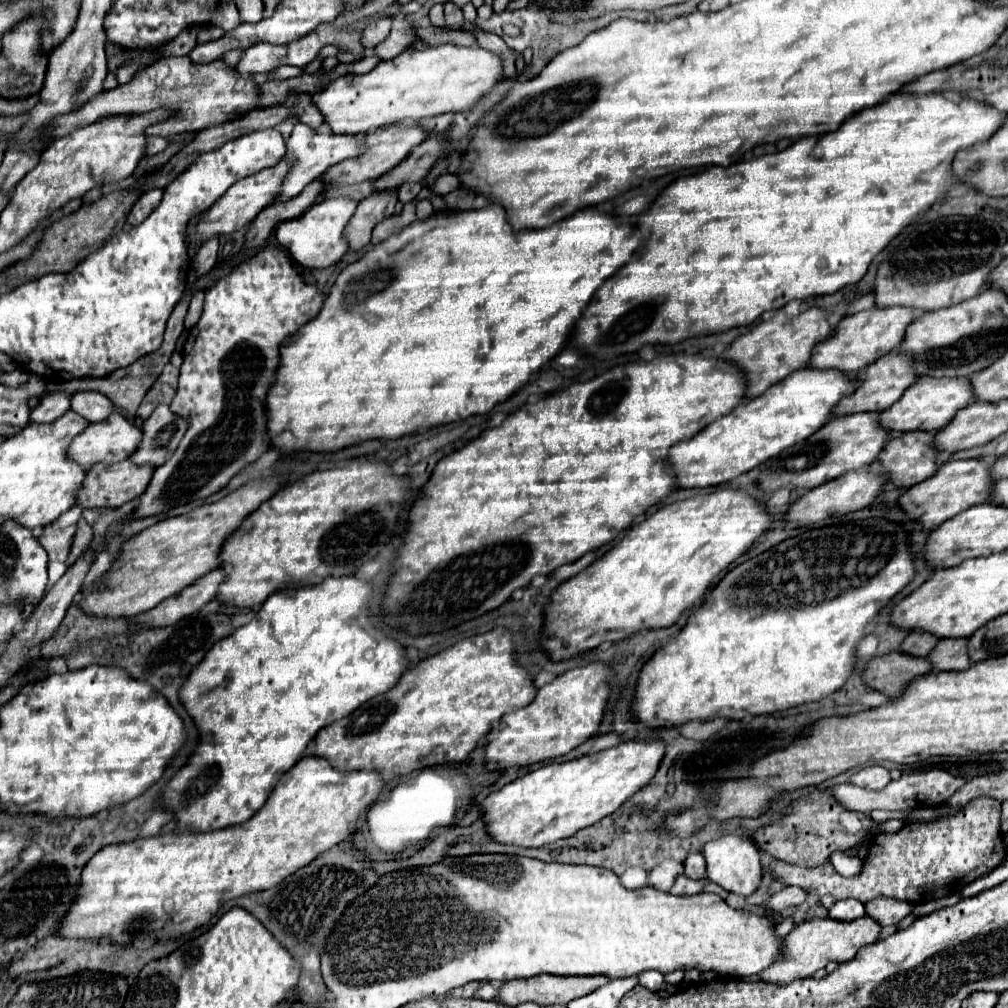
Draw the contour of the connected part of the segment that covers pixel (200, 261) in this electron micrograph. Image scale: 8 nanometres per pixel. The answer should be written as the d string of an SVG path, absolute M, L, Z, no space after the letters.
M214 236L214 238L206 240L206 242L204 242L204 244L198 248L198 252L196 252L194 260L192 260L192 264L194 264L196 272L198 272L198 276L204 276L204 274L208 274L208 272L212 270L212 266L216 264L218 246L220 246L220 242L218 242L218 236Z

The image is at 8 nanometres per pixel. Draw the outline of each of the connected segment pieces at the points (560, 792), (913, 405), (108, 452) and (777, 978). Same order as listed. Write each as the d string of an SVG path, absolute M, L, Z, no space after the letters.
M626 740L590 756L542 766L492 792L482 802L488 832L502 844L526 848L540 848L570 838L578 830L610 816L632 794L642 790L658 772L662 758L662 740Z
M922 376L914 386L906 390L906 394L894 402L888 410L882 412L882 426L898 432L910 432L910 430L940 430L948 426L956 412L966 408L974 402L974 388L968 378L932 378Z
M112 412L104 422L90 424L82 434L76 436L74 442L70 444L68 456L74 458L84 468L86 466L94 466L98 462L114 464L114 462L122 462L122 460L130 458L138 450L140 442L142 442L142 428L138 428L136 424L126 420L120 412Z
M862 916L854 922L836 922L832 918L806 920L784 938L778 958L772 962L770 968L762 972L762 980L768 984L784 986L796 978L812 976L816 970L826 968L828 962L848 962L850 958L856 956L856 952L862 946L876 942L878 932L880 932L880 926L870 916Z

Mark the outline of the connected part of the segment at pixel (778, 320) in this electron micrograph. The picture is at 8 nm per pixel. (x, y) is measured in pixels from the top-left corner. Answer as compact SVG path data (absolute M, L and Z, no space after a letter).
M816 306L800 312L796 318L790 318L782 310L778 310L774 318L770 318L768 322L760 322L748 334L740 336L724 352L724 358L730 358L730 362L736 362L738 366L742 366L742 370L746 370L746 378L750 382L746 396L754 398L774 386L774 382L780 382L782 378L792 374L794 370L806 368L812 358L814 346L818 342L824 342L834 330L834 326L828 322L828 316L828 310Z

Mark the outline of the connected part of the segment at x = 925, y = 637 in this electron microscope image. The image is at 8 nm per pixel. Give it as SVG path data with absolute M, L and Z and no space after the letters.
M914 630L906 636L906 640L902 642L900 650L912 656L928 656L930 650L934 650L934 646L940 642L938 636L930 634L930 632L922 632L922 630Z

